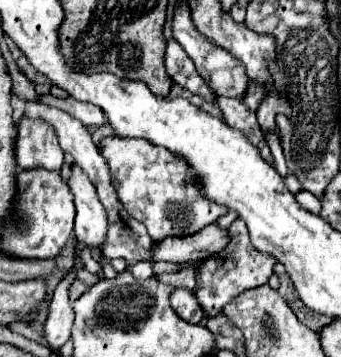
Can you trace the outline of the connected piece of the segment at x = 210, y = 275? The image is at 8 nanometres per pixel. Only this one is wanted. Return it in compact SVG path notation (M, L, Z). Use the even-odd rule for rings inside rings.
M234 220L228 228L228 244L224 246L224 250L200 260L200 266L196 268L196 300L198 304L204 308L206 316L216 316L222 312L224 304L232 302L236 296L240 296L244 290L262 286L268 282L268 278L272 276L272 268L276 264L276 260L268 254L258 252L252 244L250 244L250 236L248 236L248 228L244 226L244 222Z

